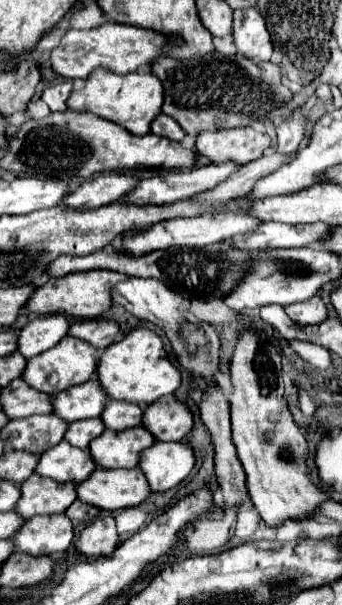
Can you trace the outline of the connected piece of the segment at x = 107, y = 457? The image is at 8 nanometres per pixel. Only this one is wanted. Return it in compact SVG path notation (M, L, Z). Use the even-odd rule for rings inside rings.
M133 427L119 433L105 429L89 443L89 453L95 465L103 469L133 469L137 467L139 451L153 443L155 439L145 427Z

